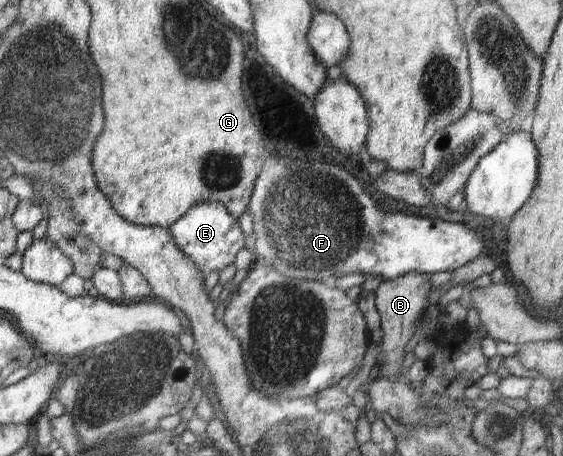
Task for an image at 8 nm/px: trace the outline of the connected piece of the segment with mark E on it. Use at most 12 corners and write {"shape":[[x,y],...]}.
{"shape":[[218,201],[197,204],[168,228],[205,277],[245,245]]}

